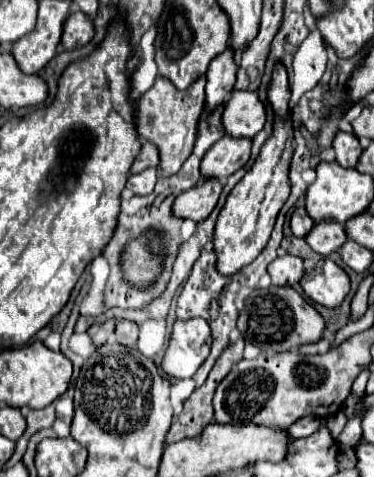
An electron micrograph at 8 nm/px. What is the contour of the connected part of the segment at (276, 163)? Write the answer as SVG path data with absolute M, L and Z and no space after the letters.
M275 66L271 76L271 86L267 88L267 100L275 112L273 132L265 140L257 160L247 170L247 174L237 182L237 186L227 196L227 202L217 218L213 248L217 252L217 270L225 276L235 274L243 266L251 264L255 256L261 254L267 244L271 230L275 226L275 218L287 202L287 194L291 192L291 182L287 178L287 170L291 166L293 154L293 132L291 130L291 86L287 78L287 70L283 66Z

